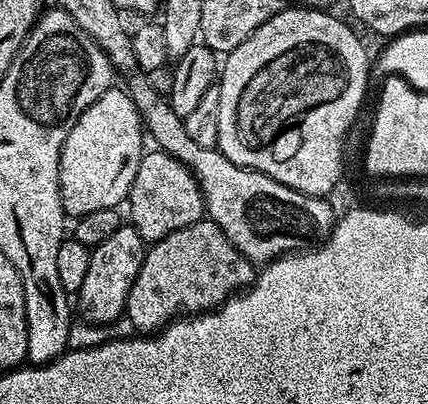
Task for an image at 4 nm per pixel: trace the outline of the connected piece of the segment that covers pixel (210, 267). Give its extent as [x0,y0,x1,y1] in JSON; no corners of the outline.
[124,220,255,332]

